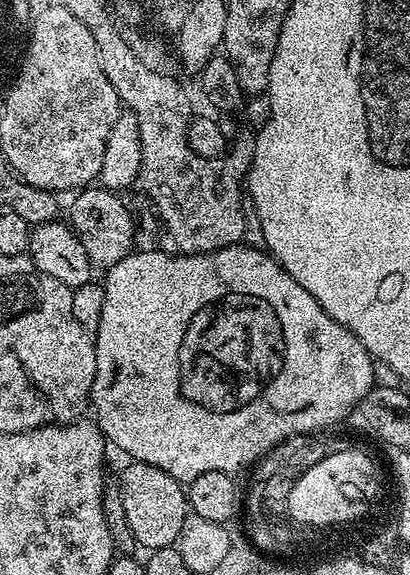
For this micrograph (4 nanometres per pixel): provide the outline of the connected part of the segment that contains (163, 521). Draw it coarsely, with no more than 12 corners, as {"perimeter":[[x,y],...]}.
{"perimeter":[[129,462],[119,487],[145,550],[176,545],[187,514],[182,481]]}

